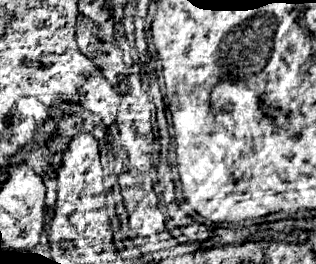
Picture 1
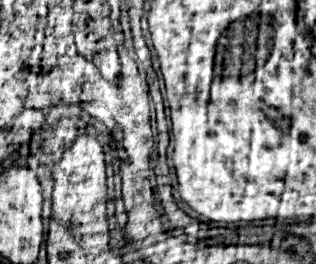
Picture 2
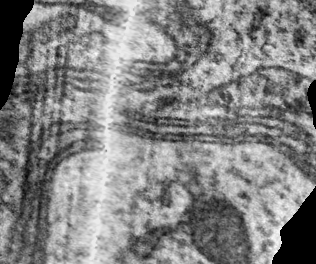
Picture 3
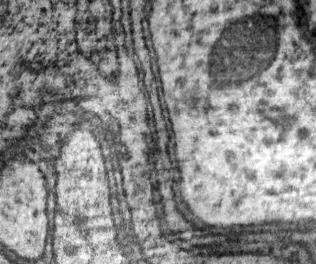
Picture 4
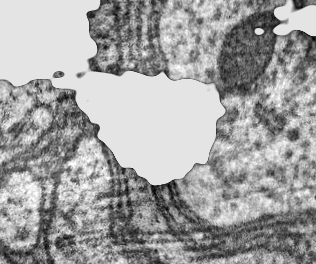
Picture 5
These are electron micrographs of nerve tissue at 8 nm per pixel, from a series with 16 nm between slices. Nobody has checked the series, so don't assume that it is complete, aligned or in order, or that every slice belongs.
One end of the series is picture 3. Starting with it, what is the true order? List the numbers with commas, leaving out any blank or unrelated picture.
3, 1, 5, 2, 4

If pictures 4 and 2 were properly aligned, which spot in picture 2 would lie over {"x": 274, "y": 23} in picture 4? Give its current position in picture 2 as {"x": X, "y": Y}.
{"x": 271, "y": 21}

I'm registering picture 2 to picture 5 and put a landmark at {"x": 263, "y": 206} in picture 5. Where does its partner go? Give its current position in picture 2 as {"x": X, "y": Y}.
{"x": 267, "y": 207}

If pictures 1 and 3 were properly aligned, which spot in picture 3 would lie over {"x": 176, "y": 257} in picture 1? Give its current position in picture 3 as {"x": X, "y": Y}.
{"x": 30, "y": 122}

